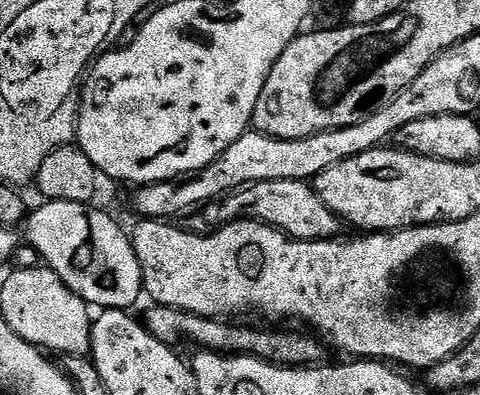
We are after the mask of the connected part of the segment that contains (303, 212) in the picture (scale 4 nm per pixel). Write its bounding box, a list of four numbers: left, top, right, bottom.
[201,180,340,240]

